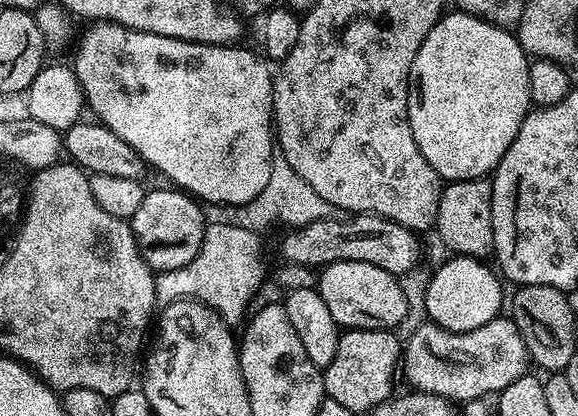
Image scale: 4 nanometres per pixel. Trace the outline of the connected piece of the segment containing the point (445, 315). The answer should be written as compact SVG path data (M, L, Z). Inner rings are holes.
M452 256L450 260L443 264L437 271L430 276L427 293L425 294L426 316L439 326L451 332L470 332L485 325L487 321L498 318L500 307L503 303L502 280L486 266L482 260L469 256Z

